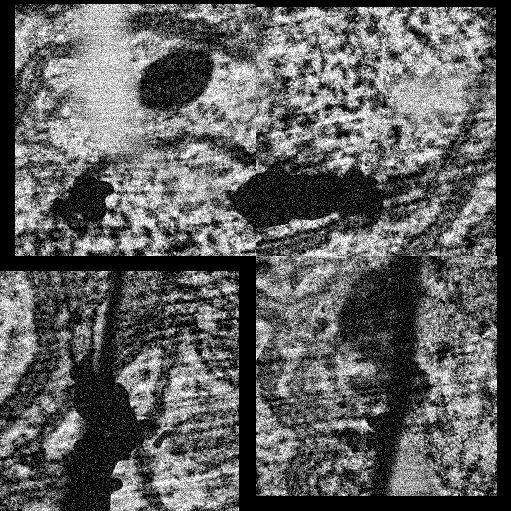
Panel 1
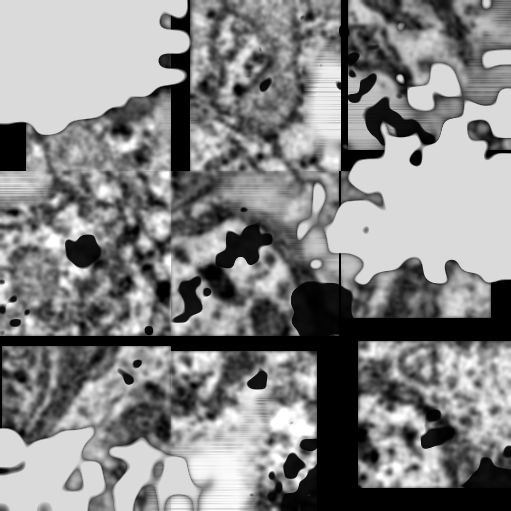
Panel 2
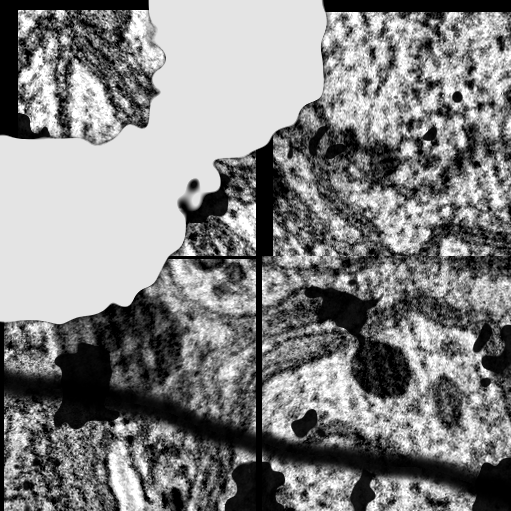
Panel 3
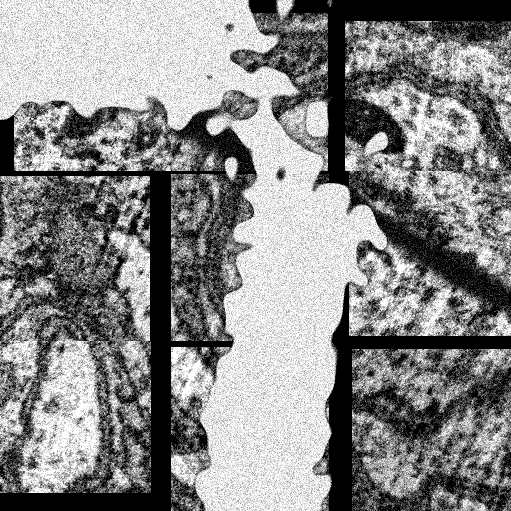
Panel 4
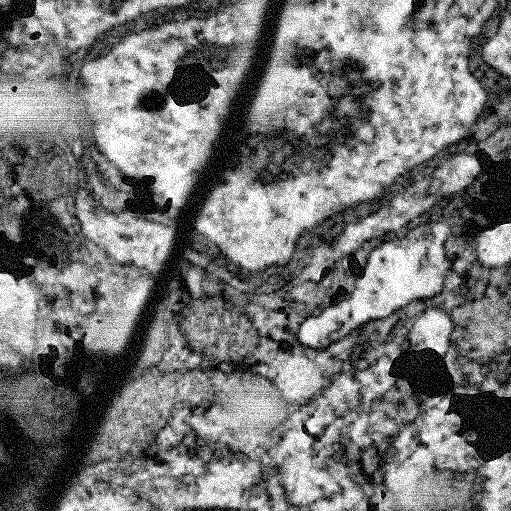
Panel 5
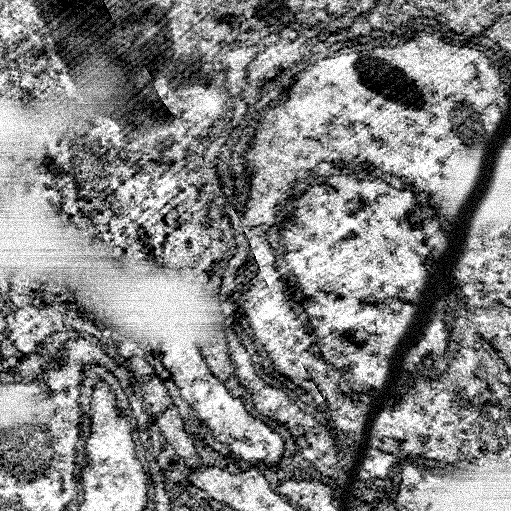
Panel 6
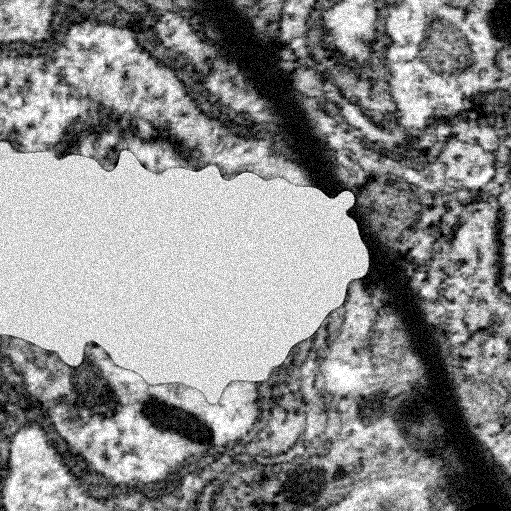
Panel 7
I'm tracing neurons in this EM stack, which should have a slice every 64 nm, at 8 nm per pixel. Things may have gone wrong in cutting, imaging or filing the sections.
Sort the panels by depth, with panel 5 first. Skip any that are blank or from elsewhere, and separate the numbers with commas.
5, 2, 7, 6, 4, 3, 1

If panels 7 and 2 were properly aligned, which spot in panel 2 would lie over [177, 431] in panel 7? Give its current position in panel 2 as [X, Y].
[199, 256]

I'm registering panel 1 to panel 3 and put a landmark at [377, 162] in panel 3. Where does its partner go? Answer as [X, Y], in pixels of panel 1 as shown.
[393, 186]

